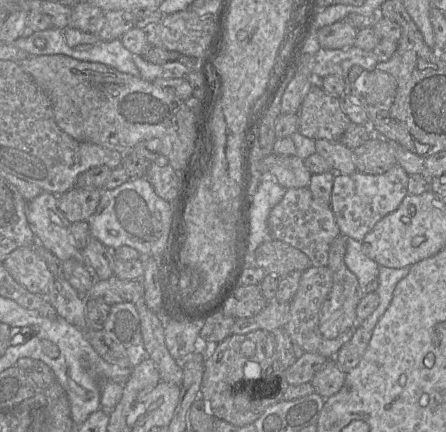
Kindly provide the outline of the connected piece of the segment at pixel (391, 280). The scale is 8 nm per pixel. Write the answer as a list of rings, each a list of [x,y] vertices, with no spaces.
[[[386,266],[379,267],[379,285],[376,290],[376,293],[379,296],[379,304],[374,312],[367,319],[359,322],[359,325],[362,325],[365,329],[369,331],[373,331],[379,318],[388,308],[397,283],[409,273],[410,267],[411,266],[401,268],[390,268]]]

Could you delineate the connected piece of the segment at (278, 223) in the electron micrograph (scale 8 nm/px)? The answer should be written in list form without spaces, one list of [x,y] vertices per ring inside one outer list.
[[[308,187],[286,189],[282,200],[270,211],[268,227],[272,239],[302,251],[314,267],[327,266],[329,247],[340,235],[330,204],[315,199]]]

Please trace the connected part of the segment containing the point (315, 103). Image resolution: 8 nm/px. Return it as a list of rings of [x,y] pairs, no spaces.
[[[313,81],[297,112],[298,132],[312,140],[340,141],[351,125],[339,98],[327,94],[318,81]]]

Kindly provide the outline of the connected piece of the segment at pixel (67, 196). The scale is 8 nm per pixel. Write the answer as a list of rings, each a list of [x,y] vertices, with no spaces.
[[[73,187],[58,197],[58,208],[70,223],[87,221],[96,211],[102,189]]]

